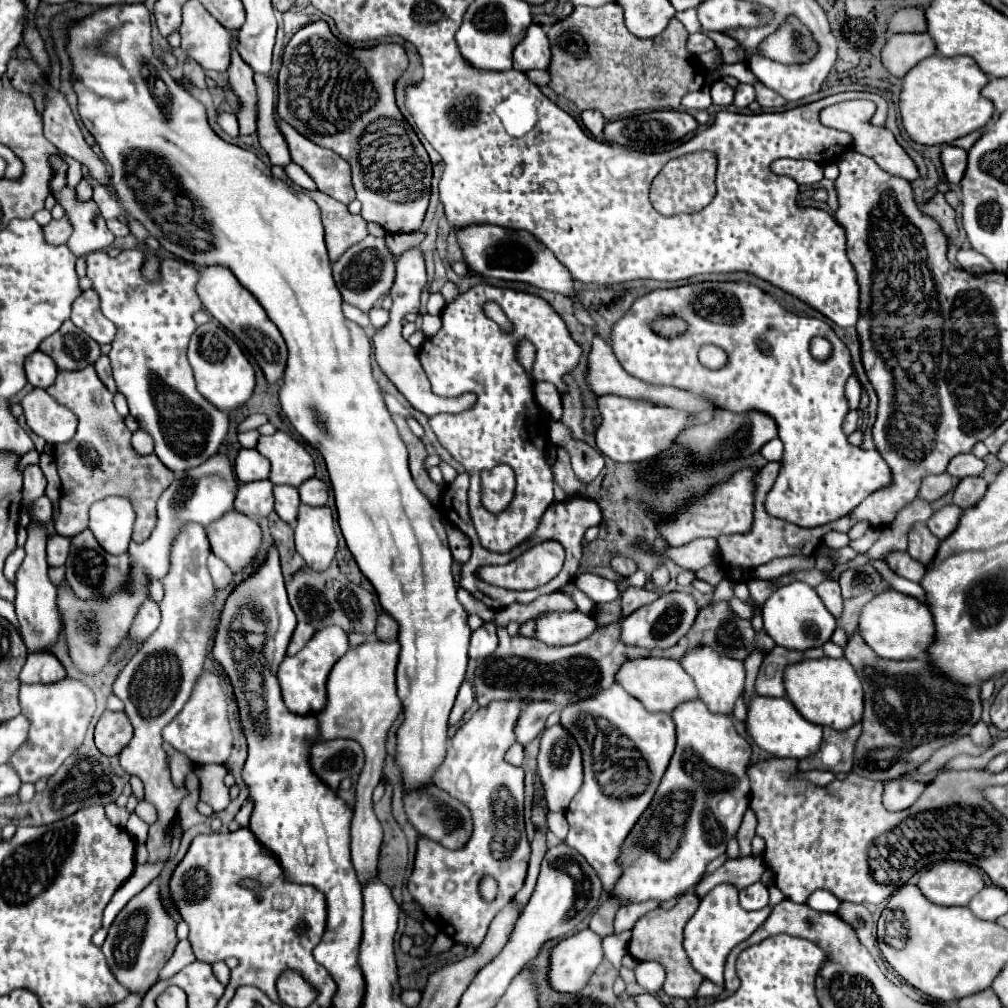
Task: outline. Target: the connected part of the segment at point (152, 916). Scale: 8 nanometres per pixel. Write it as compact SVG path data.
M154 879L118 913L102 945L102 953L106 955L112 975L122 987L128 987L128 993L146 995L146 991L158 981L164 963L172 957L176 943L176 923L164 911L164 905L160 903L158 879Z

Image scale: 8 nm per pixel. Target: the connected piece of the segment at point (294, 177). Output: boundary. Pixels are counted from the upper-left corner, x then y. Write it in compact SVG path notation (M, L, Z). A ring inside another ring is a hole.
M288 163L288 167L284 167L284 171L286 171L286 175L290 177L290 181L292 183L296 183L296 185L300 185L300 187L304 187L304 189L316 189L316 185L314 185L314 181L306 175L306 171L300 167L300 165L296 165L296 163Z

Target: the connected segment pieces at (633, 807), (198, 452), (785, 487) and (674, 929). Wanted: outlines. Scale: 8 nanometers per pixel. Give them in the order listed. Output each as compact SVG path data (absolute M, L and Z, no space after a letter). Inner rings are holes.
M614 683L592 699L564 707L560 711L560 725L580 745L584 763L584 783L566 809L570 825L566 843L592 865L608 893L620 877L620 867L616 865L620 845L650 805L668 769L676 747L674 721L668 713L646 711L636 697Z
M140 249L122 251L118 257L108 257L104 251L86 255L86 277L92 281L92 289L100 295L102 313L116 325L116 337L112 341L110 361L118 391L126 397L130 415L138 421L140 429L148 431L154 439L154 453L174 473L182 473L196 467L218 453L222 439L228 433L228 415L210 405L196 389L192 367L186 359L186 347L190 335L196 331L192 315L202 309L196 293L198 271L182 259L164 259L160 267L160 279L148 283L142 273L144 253Z
M694 283L694 285L676 287L676 289L652 291L640 297L636 303L632 303L630 311L612 327L610 347L620 365L624 367L624 371L644 383L692 391L698 397L712 403L714 409L726 409L726 411L736 411L736 413L764 411L766 415L772 415L772 419L778 425L778 439L784 443L784 461L782 461L782 469L776 477L772 491L766 495L764 505L768 513L778 519L790 521L800 527L824 525L824 523L830 523L848 515L872 491L882 489L890 483L890 469L886 461L882 459L882 455L876 449L862 449L862 447L850 445L842 431L842 421L846 413L850 411L844 385L846 385L846 379L854 373L848 347L836 337L836 333L832 331L828 323L820 319L806 319L806 317L786 311L770 295L762 293L758 287L750 283ZM668 315L678 315L688 323L686 335L678 339L664 339L664 337L658 337L650 329L652 321L668 317ZM816 335L828 339L834 347L832 357L828 361L816 361L812 359L808 351L810 339ZM702 345L722 347L728 353L732 365L712 371L704 367L702 363L698 363L698 349ZM720 371L726 371L724 375L740 375L740 379L728 377L724 379L724 383L726 381L728 383L722 385Z
M688 891L686 895L682 895L678 899L678 903L672 909L656 907L650 913L642 915L636 921L636 925L632 927L632 939L630 939L630 947L628 947L630 955L638 961L658 961L660 965L664 965L668 977L666 977L666 983L662 989L670 997L684 997L684 999L696 997L696 991L702 983L702 977L690 967L688 957L682 949L682 929L688 923L688 919L696 913L698 903L700 903L700 899L692 891Z

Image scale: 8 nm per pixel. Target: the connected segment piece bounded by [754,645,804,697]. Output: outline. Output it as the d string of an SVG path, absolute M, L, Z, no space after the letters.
M774 647L770 653L764 655L758 679L756 679L756 695L768 695L768 697L784 697L784 685L782 685L782 671L786 665L802 661L804 655L800 651L788 651L784 647Z

